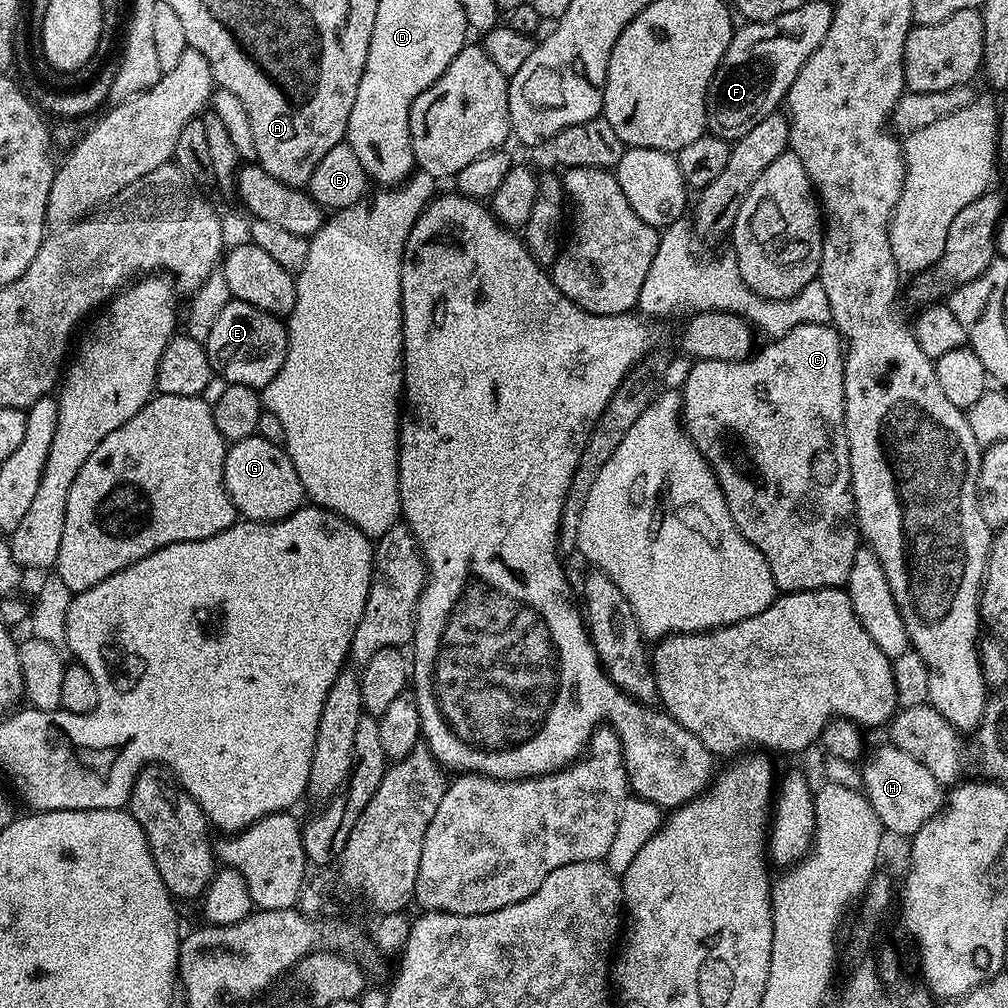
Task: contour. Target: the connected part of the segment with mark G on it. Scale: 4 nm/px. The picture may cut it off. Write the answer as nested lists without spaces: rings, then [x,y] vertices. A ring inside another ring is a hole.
[[[258,435],[233,443],[224,453],[224,485],[237,513],[249,520],[283,520],[305,503],[304,487],[281,445]]]

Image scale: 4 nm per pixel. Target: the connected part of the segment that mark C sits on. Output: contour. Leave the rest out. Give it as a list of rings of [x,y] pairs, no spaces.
[[[799,324],[794,326],[794,330],[787,332],[785,336],[777,336],[765,348],[757,347],[752,355],[744,360],[696,360],[693,368],[689,370],[688,377],[684,380],[682,387],[682,423],[684,431],[694,442],[694,446],[702,453],[704,460],[712,468],[712,473],[716,475],[718,486],[726,498],[726,506],[730,510],[730,518],[734,518],[734,526],[754,545],[758,551],[766,558],[766,566],[770,566],[770,574],[774,578],[777,589],[781,593],[805,592],[815,588],[844,588],[850,578],[850,566],[854,566],[856,549],[861,547],[862,537],[859,528],[856,526],[856,503],[852,497],[852,475],[850,474],[850,450],[848,449],[848,435],[846,434],[846,422],[844,421],[844,353],[846,351],[845,341],[832,324]]]

